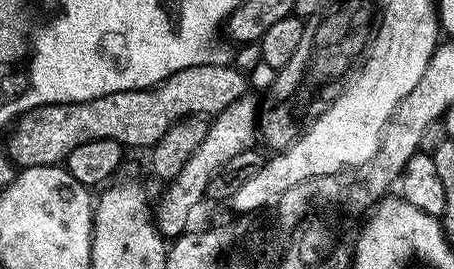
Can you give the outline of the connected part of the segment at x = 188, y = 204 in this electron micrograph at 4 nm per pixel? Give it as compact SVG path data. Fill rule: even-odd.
M248 93L240 101L228 105L228 109L224 109L209 120L204 141L200 141L196 153L188 157L184 169L169 182L167 187L170 188L163 193L162 200L156 203L156 222L163 236L177 237L183 234L189 228L186 226L190 223L190 214L206 199L208 181L212 181L212 177L216 177L216 173L220 173L220 169L224 169L224 165L228 165L228 161L232 161L236 153L244 153L255 146L259 138L259 114L257 101L253 99L253 94Z

